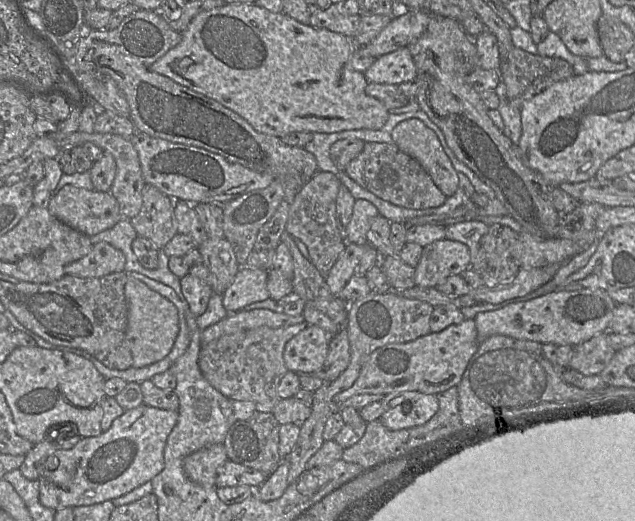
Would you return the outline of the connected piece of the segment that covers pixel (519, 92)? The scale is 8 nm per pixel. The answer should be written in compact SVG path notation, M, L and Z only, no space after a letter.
M513 47L506 58L502 59L499 73L506 85L510 103L518 108L554 83L575 75L572 65L564 59L531 54L517 47Z

